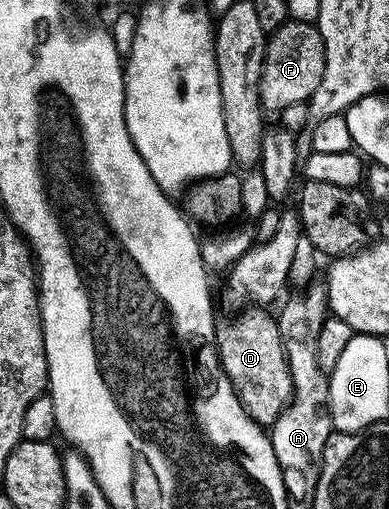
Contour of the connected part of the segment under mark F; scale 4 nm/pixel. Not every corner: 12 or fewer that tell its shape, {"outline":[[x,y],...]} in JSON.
{"outline":[[317,24],[269,34],[263,110],[309,102],[326,67]]}

